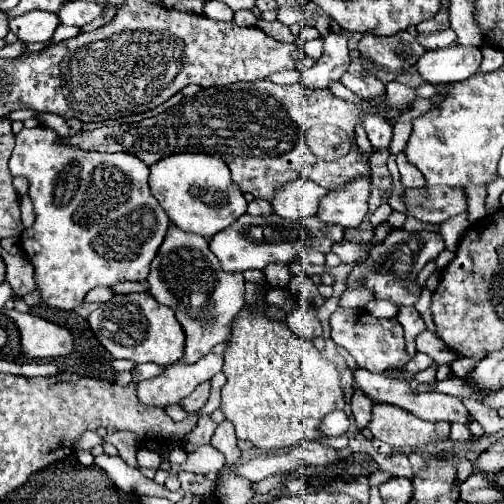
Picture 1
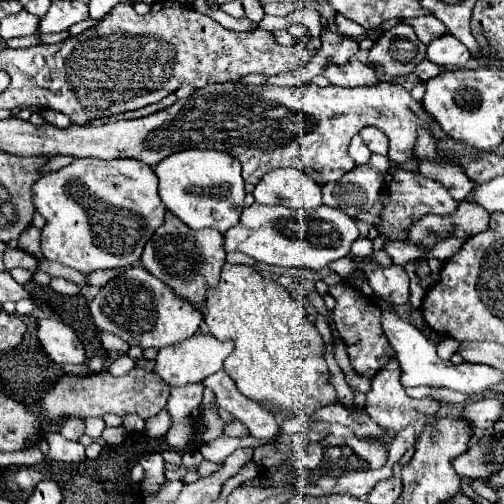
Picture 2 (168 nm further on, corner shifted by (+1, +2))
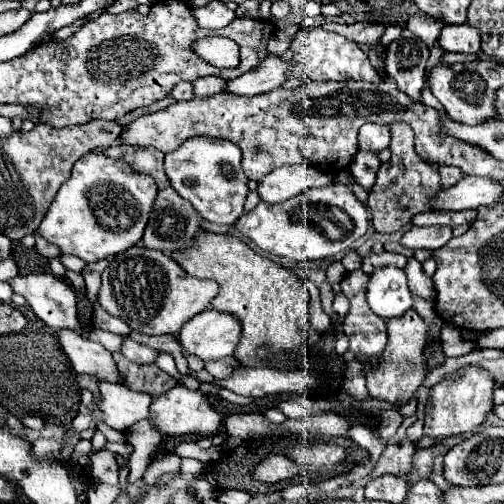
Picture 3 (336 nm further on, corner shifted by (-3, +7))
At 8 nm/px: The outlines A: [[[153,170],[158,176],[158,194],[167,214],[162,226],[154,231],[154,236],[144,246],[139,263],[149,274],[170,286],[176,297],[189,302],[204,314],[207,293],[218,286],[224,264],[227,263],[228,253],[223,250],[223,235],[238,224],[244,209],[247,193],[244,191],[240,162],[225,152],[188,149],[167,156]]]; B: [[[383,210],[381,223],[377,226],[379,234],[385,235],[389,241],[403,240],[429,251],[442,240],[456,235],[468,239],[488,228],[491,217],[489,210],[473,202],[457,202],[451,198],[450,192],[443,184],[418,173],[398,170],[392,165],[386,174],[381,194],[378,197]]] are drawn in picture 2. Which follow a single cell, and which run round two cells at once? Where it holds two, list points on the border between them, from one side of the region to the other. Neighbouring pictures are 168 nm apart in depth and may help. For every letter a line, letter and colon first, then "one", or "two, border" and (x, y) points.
A: two, border (167, 212), (173, 213), (192, 229), (212, 227), (222, 235)
B: two, border (459, 203), (451, 213), (444, 215), (430, 213), (419, 218), (407, 230), (405, 240)

